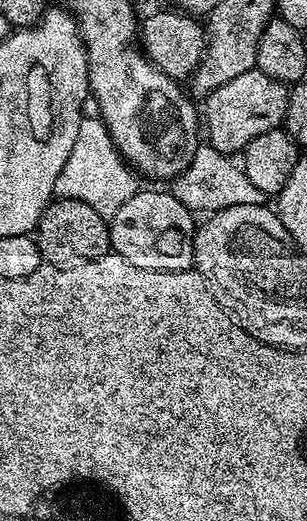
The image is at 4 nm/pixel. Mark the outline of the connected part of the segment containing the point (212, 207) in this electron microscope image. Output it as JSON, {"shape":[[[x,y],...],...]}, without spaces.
{"shape":[[[207,142],[197,145],[190,166],[182,175],[171,181],[172,196],[178,198],[184,206],[196,214],[221,212],[222,209],[229,209],[230,206],[265,205],[268,198],[262,190],[256,189],[244,170],[237,163],[234,165],[229,160],[231,159],[225,153],[218,151]]]}

